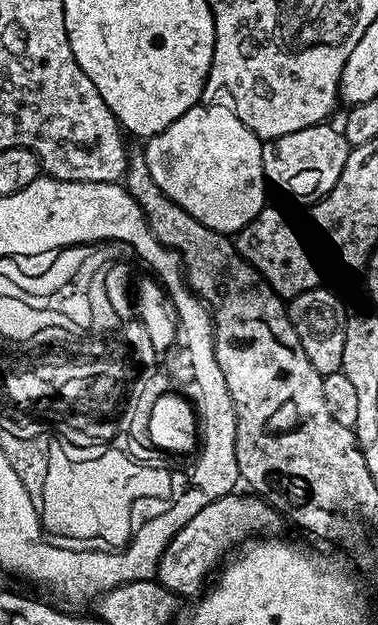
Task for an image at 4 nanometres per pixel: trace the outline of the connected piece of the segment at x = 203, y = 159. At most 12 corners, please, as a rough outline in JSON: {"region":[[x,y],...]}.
{"region":[[195,104],[142,151],[202,226],[239,234],[266,207],[264,144]]}

